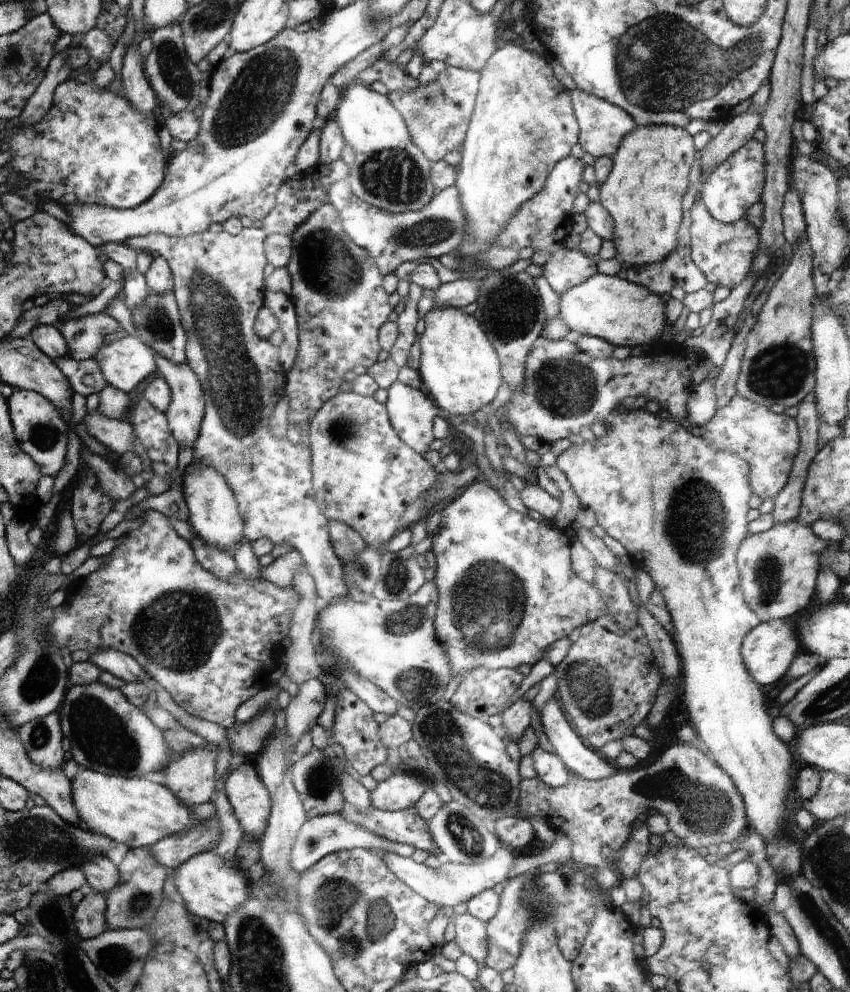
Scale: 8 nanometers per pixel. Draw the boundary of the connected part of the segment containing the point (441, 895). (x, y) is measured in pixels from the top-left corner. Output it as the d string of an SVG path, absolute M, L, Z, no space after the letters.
M503 845L496 850L490 858L478 862L478 864L459 864L449 862L444 859L440 868L429 868L424 863L416 863L410 857L398 856L394 852L386 852L386 850L374 850L384 864L390 868L390 871L401 881L412 888L414 892L420 894L427 903L432 903L441 908L449 906L453 908L460 903L466 903L478 894L492 889L498 883L505 883L516 864L516 859L521 854L514 852L510 846Z

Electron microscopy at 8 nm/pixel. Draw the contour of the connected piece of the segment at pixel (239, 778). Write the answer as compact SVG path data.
M242 763L230 770L224 791L244 835L260 841L268 826L272 802L254 766Z

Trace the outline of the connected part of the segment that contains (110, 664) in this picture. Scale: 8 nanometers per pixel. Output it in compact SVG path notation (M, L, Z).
M112 648L104 652L94 652L90 655L90 661L102 672L109 672L126 684L136 680L148 682L151 679L148 672L134 658Z

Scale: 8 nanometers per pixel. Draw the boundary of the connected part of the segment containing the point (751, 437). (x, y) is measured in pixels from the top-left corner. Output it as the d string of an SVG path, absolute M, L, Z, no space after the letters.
M736 394L728 404L719 408L712 419L702 427L701 440L716 450L728 450L742 456L750 469L751 492L766 500L774 499L788 483L788 476L800 446L798 426L794 418L775 414L768 407L758 405Z

